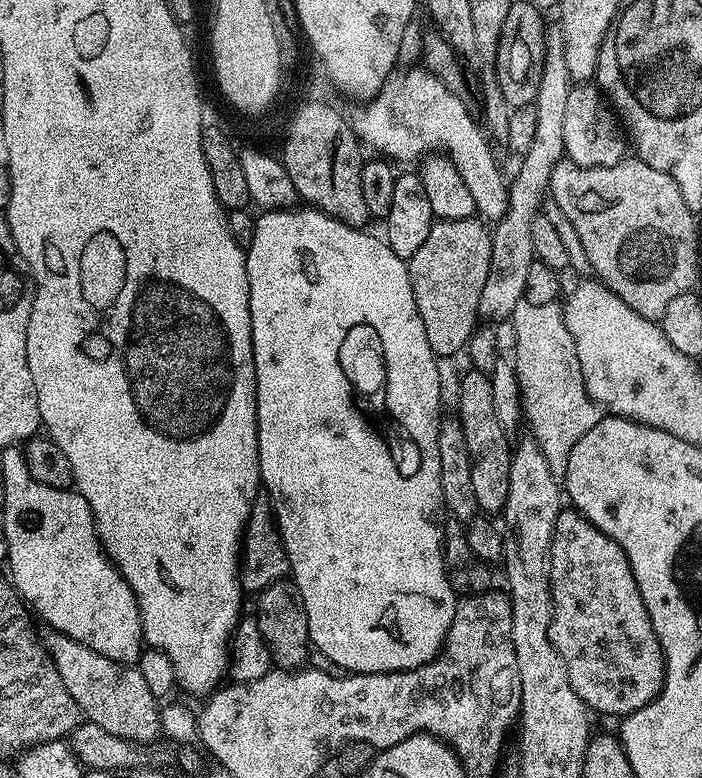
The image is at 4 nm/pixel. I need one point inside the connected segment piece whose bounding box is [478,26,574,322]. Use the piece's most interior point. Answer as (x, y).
(511, 250)

